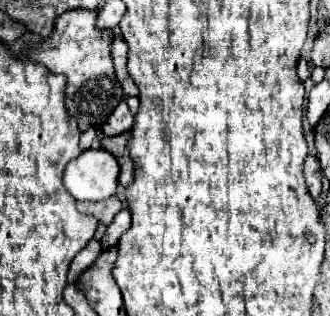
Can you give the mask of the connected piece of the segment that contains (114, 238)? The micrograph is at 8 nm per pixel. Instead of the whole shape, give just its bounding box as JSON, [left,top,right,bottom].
[102,208,132,248]

